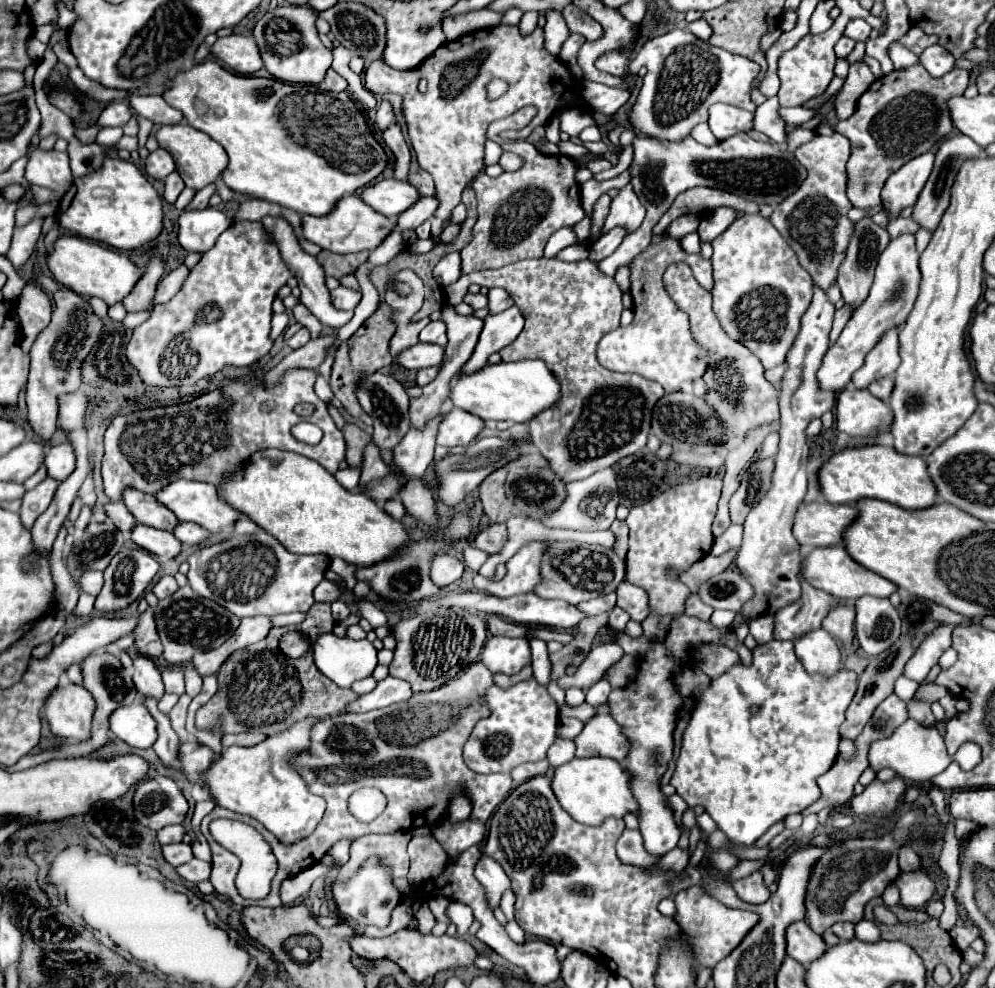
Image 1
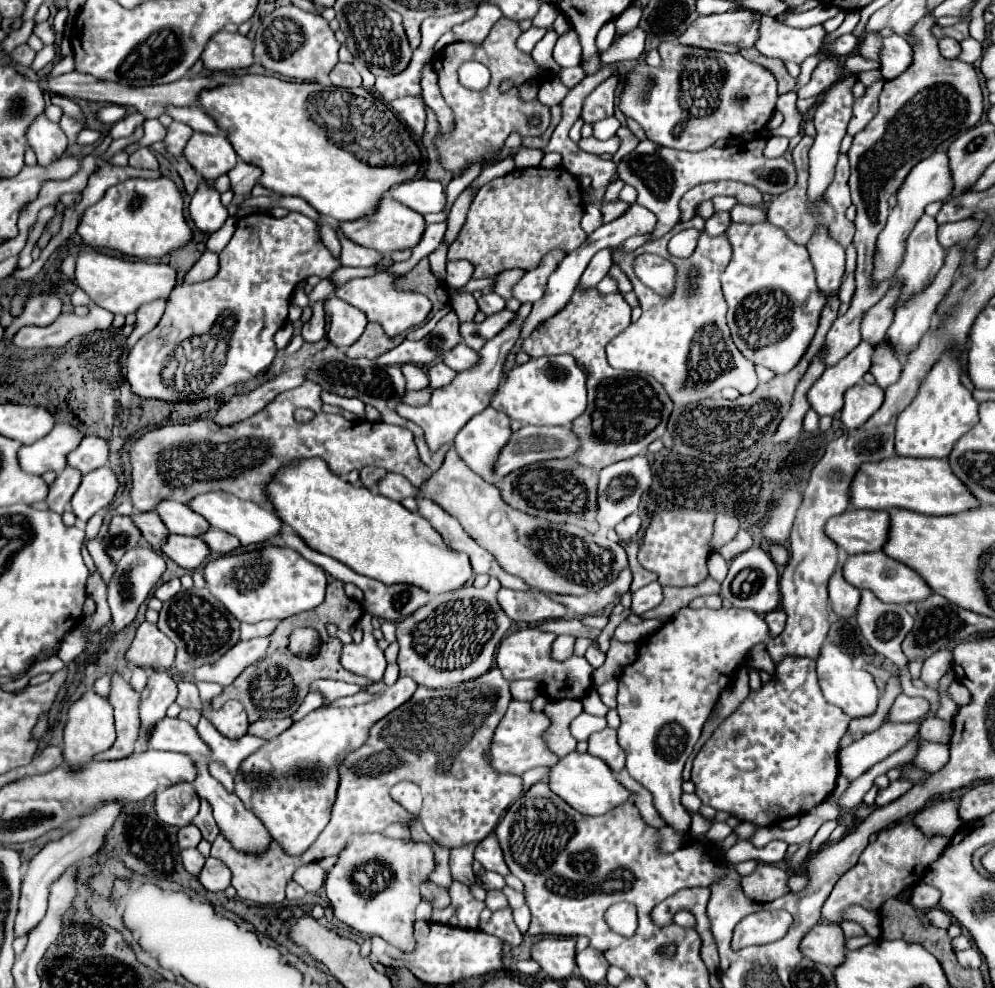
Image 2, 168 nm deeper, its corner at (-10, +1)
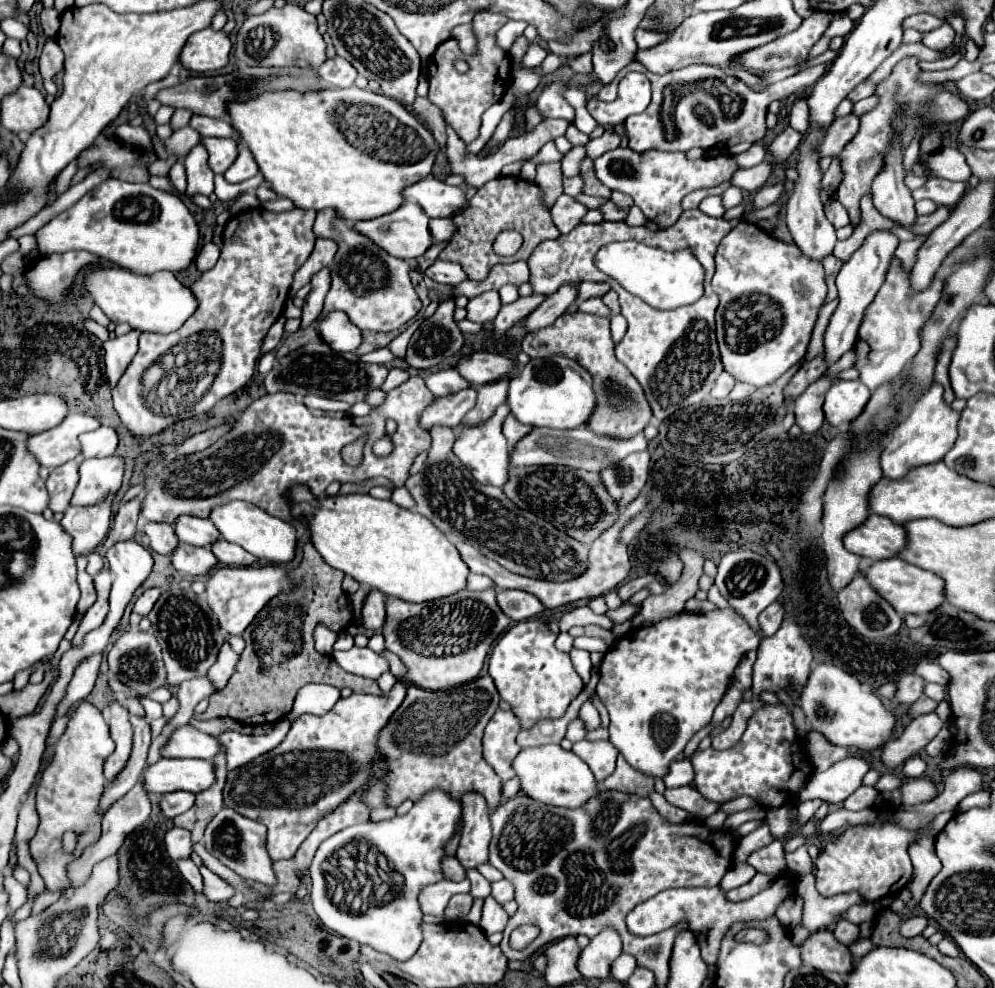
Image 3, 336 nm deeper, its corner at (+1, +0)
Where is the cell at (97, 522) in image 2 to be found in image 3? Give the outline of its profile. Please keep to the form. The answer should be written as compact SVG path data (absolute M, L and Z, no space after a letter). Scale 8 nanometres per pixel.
M82 556L76 558L76 566L78 571L77 582L81 592L80 599L76 606L76 611L80 614L86 613L88 608L94 604L97 598L92 577L86 572L87 564L87 558Z

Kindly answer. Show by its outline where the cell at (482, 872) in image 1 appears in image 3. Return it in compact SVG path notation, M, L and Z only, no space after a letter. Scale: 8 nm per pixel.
M468 792L462 796L464 832L456 858L464 868L478 868L488 862L488 846L492 840L488 816L490 812L486 808L486 800L478 792Z

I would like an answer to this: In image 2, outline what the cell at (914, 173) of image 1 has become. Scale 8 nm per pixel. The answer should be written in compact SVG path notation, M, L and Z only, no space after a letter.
M945 151L923 159L923 163L917 163L911 169L911 175L907 175L905 183L901 185L901 189L897 193L897 207L891 209L887 225L879 233L879 239L877 239L877 247L875 247L875 253L873 253L873 271L871 271L871 277L873 277L875 283L893 279L895 271L899 269L899 263L903 261L903 251L905 251L907 237L913 231L917 219L923 215L923 209L929 203L945 201L949 195L951 195L951 169L949 169L949 159L947 159Z

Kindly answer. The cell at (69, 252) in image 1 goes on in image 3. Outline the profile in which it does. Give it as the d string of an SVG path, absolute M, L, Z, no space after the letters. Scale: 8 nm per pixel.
M96 266L84 274L84 288L94 298L94 304L114 322L128 322L142 332L174 332L196 310L196 298L184 284L176 280L172 272L136 274L118 266Z

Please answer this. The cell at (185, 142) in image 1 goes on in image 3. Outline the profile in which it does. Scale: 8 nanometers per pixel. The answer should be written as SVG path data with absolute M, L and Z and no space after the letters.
M202 138L208 152L208 166L214 174L224 174L238 156L238 144L232 138Z

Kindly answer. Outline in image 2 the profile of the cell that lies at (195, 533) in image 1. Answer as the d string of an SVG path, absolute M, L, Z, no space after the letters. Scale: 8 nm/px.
M209 529L205 535L203 535L203 541L209 545L209 549L217 555L231 555L237 547L241 547L239 539L235 539L233 535L225 533L225 531L219 531L219 529Z

